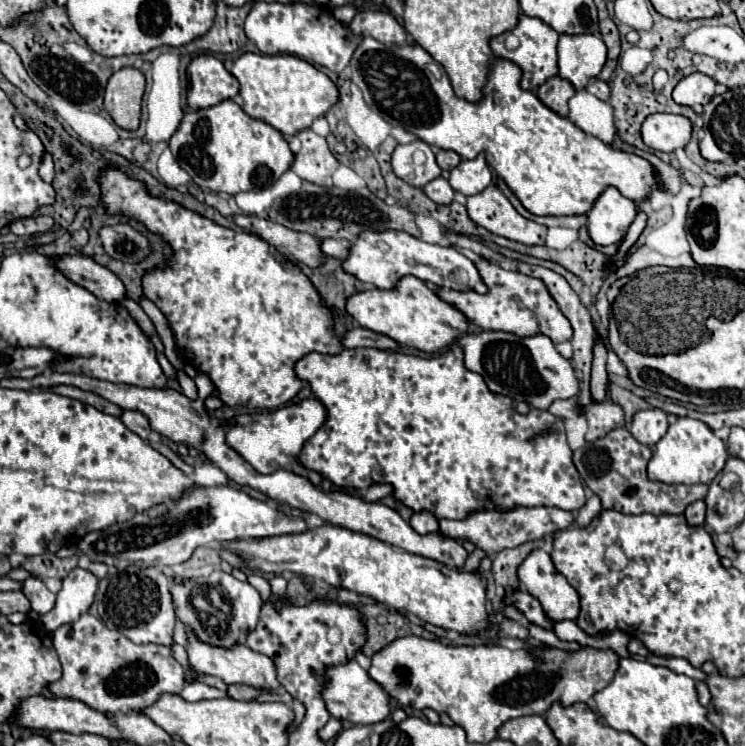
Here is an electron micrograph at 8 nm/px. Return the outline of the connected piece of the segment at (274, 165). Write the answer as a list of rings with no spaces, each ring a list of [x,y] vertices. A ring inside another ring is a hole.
[[[224,100],[222,104],[206,110],[188,110],[180,128],[170,138],[170,150],[176,162],[200,188],[226,194],[262,190],[274,184],[294,160],[288,142],[276,128],[262,120],[250,118],[232,100]]]

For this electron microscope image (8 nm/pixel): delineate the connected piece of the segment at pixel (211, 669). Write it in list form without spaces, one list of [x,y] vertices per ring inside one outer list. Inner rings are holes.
[[[186,628],[186,638],[188,638],[188,660],[194,670],[198,670],[202,674],[218,676],[226,684],[250,684],[250,686],[262,688],[264,692],[272,692],[278,688],[276,668],[274,668],[272,660],[260,652],[250,650],[246,644],[236,642],[230,648],[208,646],[208,642],[200,642],[200,638],[196,638],[196,634],[192,634],[192,630],[188,630],[188,628]]]

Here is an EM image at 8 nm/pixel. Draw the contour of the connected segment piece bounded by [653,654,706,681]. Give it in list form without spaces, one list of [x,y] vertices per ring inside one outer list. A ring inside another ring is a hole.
[[[653,654],[653,665],[667,667],[671,671],[685,674],[695,681],[706,681],[706,674],[701,669],[694,668],[683,658],[662,658]]]

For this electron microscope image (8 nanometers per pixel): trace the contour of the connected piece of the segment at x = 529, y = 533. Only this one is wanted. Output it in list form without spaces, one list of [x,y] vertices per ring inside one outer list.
[[[536,506],[536,508],[518,508],[512,512],[474,512],[466,520],[440,520],[440,534],[458,540],[458,542],[472,542],[476,548],[480,548],[488,558],[498,554],[500,550],[514,548],[518,544],[524,544],[528,540],[544,538],[552,534],[554,530],[564,530],[574,522],[574,516],[570,512],[564,512],[560,508],[550,506]]]

